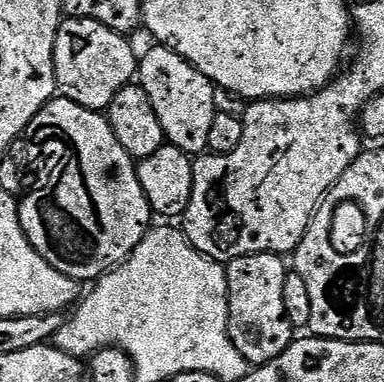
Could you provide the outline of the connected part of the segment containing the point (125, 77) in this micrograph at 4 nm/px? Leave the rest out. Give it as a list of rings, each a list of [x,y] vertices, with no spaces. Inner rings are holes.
[[[69,16],[61,20],[60,30],[54,45],[54,71],[59,96],[70,99],[87,109],[107,110],[108,105],[128,85],[133,84],[138,73],[138,53],[132,50],[129,38],[89,17]]]

